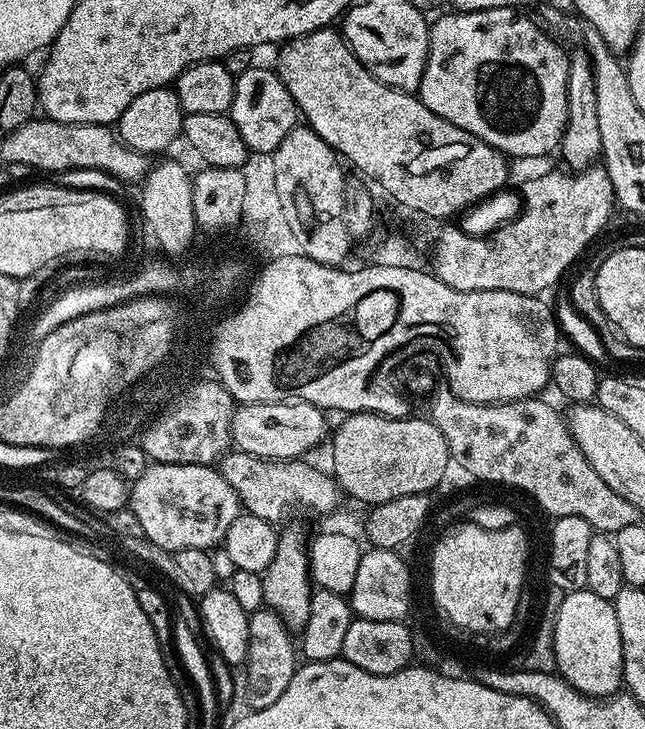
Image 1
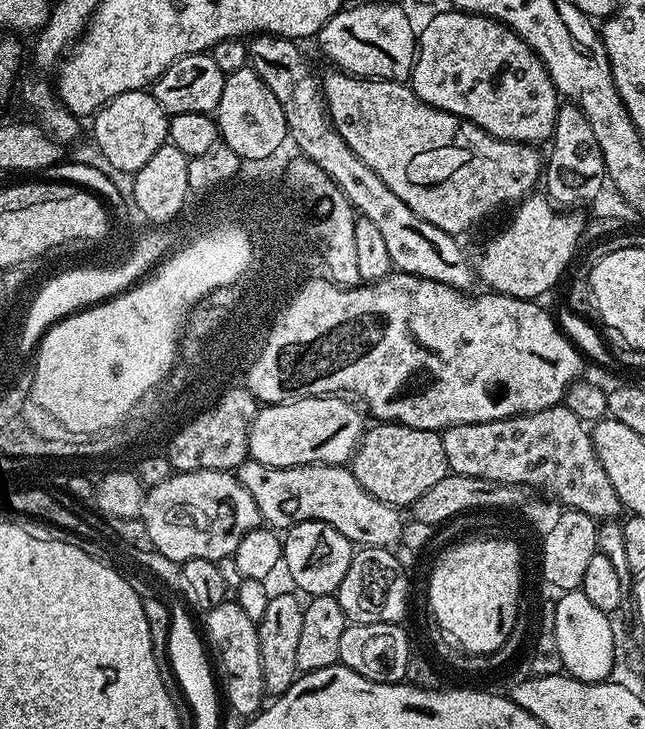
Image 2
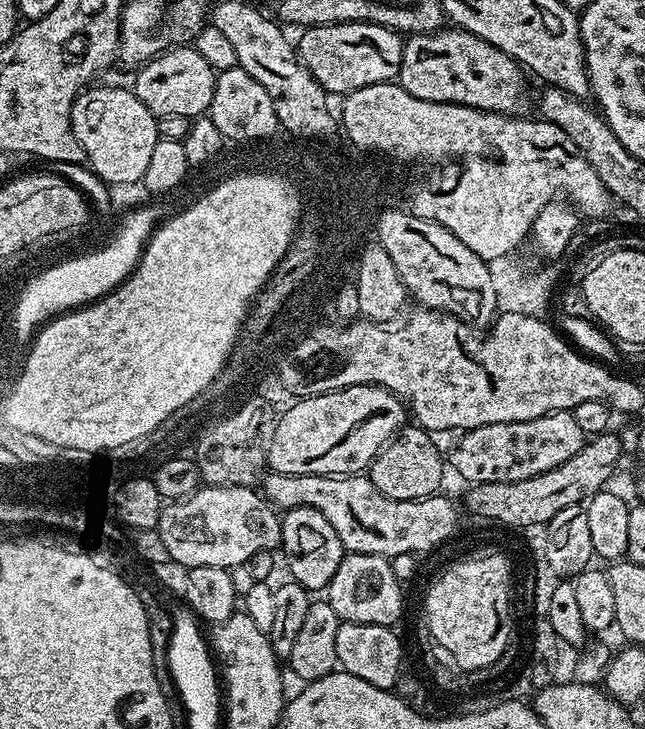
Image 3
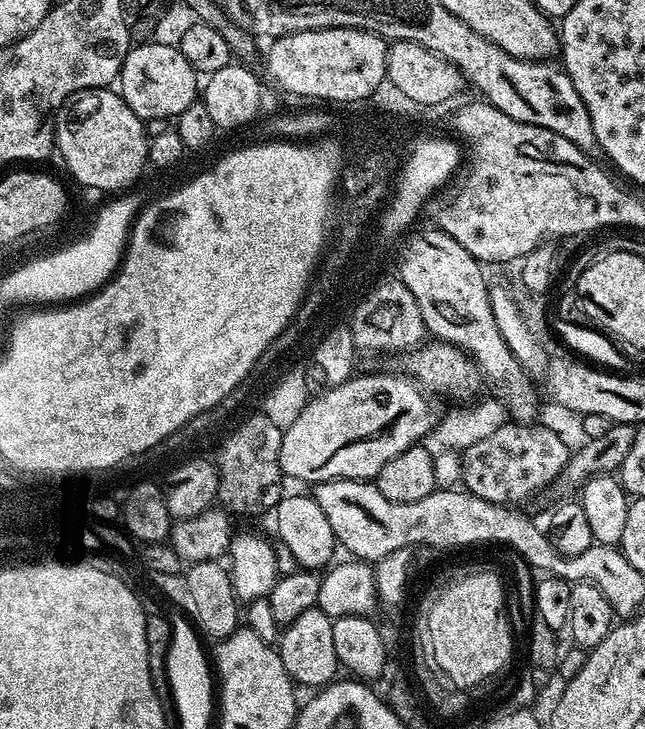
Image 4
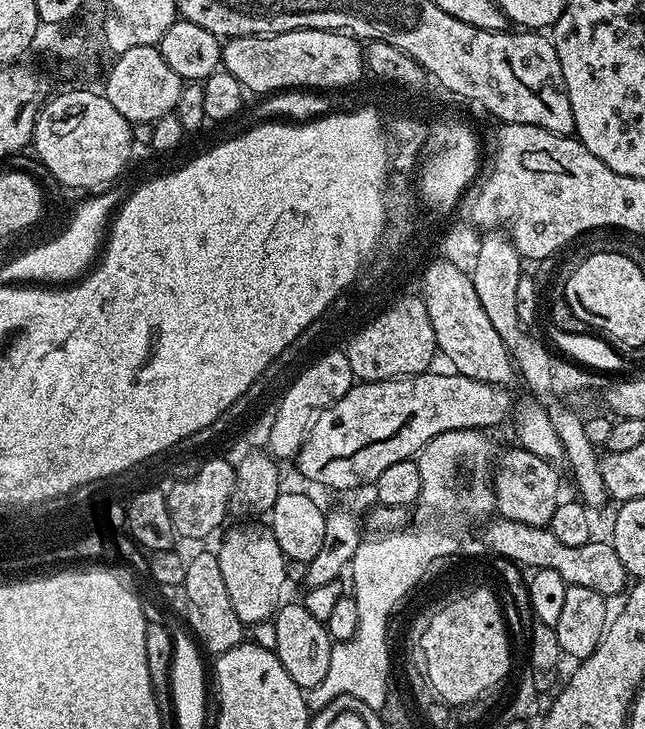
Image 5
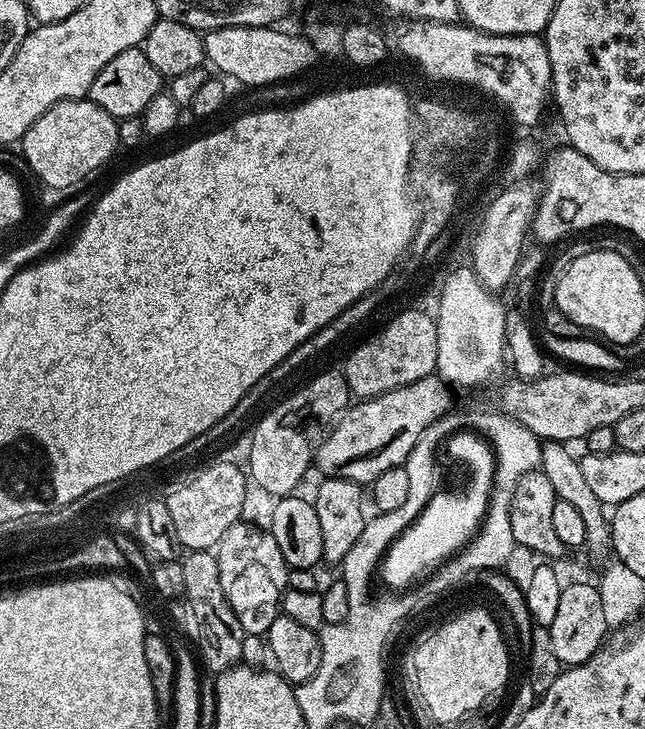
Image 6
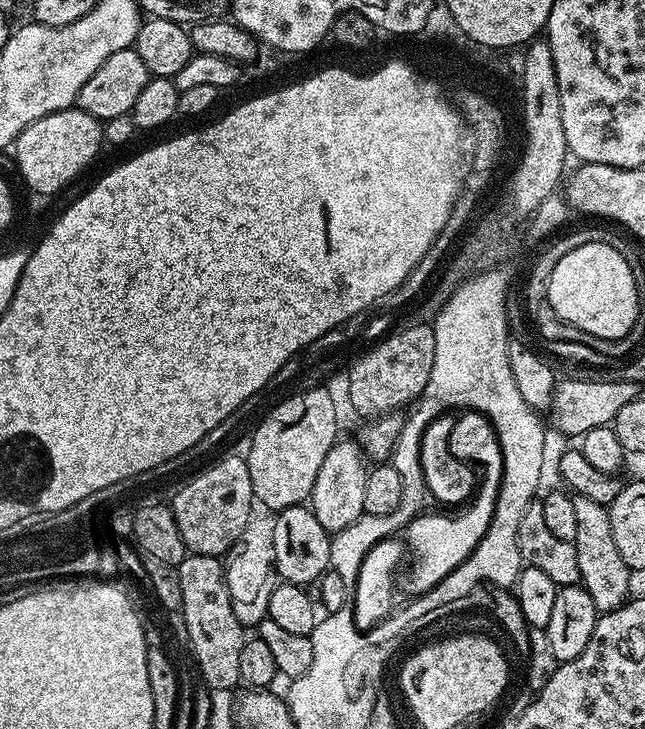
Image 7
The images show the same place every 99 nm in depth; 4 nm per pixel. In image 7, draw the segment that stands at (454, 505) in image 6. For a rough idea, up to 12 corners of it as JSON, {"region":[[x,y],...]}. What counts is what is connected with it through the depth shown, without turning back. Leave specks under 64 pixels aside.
{"region":[[503,456],[454,518],[418,514],[404,529],[414,562],[404,588],[422,595],[480,544],[497,515]]}

